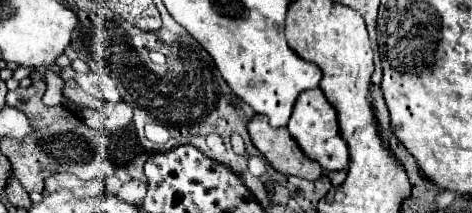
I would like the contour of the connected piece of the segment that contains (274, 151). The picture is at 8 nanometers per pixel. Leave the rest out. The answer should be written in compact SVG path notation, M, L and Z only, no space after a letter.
M255 114L249 124L249 134L255 144L255 148L267 158L267 162L283 172L283 174L293 174L305 180L317 180L323 172L323 168L305 156L301 146L291 138L289 130L283 128L273 128L267 122L267 116Z

